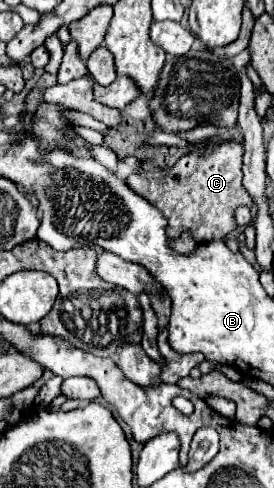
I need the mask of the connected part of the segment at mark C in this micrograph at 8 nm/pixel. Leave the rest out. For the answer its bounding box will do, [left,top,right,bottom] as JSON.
[126,142,252,244]

